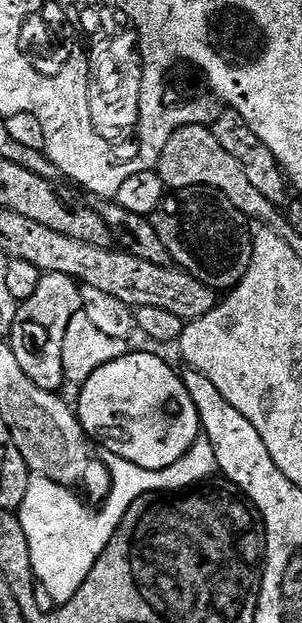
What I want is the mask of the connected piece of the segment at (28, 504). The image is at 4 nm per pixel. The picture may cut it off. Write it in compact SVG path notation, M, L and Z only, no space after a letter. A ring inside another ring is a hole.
M206 436L196 438L189 452L181 456L178 466L170 466L164 470L137 468L137 464L129 464L116 454L107 454L105 461L107 470L111 473L111 491L98 509L88 505L74 489L57 484L53 480L38 476L27 479L25 500L19 505L17 513L21 528L25 528L29 570L34 581L43 586L49 596L53 596L56 604L68 602L73 600L73 596L77 596L77 588L81 588L89 572L93 572L97 556L105 552L125 512L129 512L129 508L140 496L148 492L182 490L188 486L197 486L208 481L217 470L213 444L209 444Z

